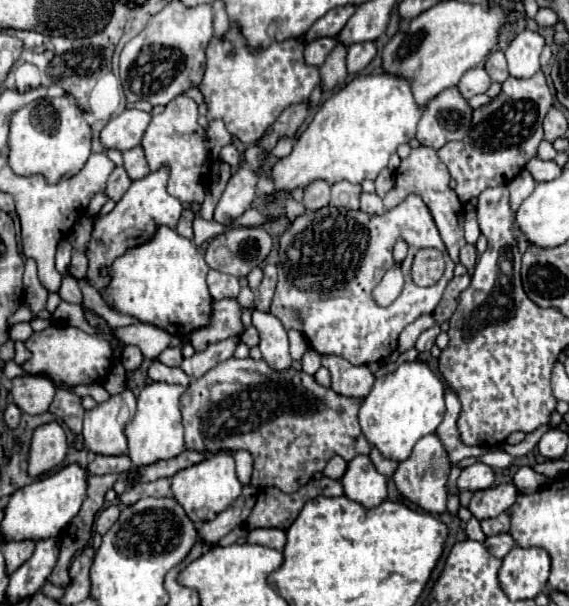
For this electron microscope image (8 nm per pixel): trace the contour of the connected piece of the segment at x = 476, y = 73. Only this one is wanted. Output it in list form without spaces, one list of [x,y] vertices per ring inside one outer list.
[[[483,65],[469,69],[457,83],[457,89],[461,89],[461,95],[465,99],[471,99],[477,93],[485,93],[489,87],[491,87],[491,77]]]

